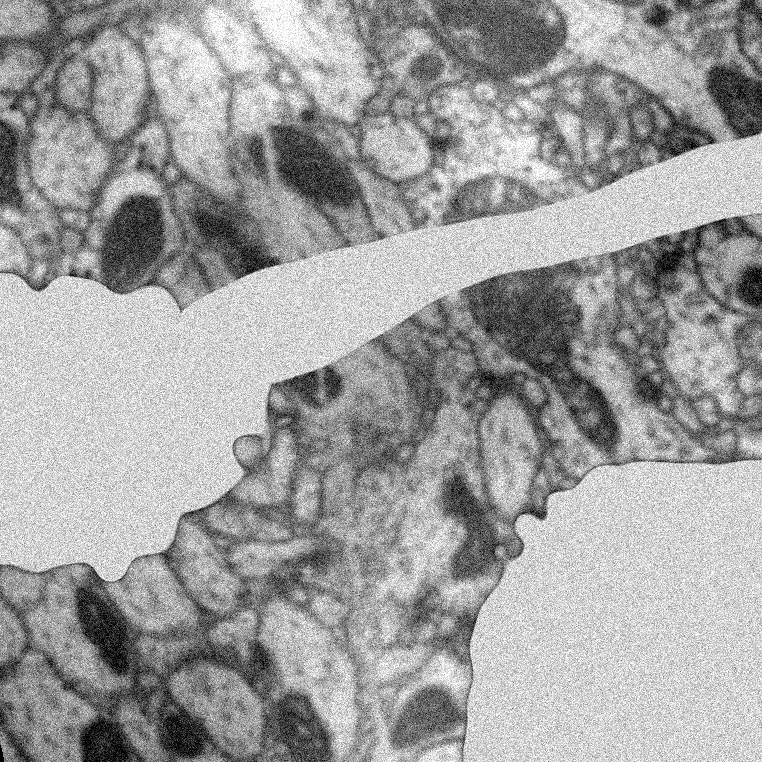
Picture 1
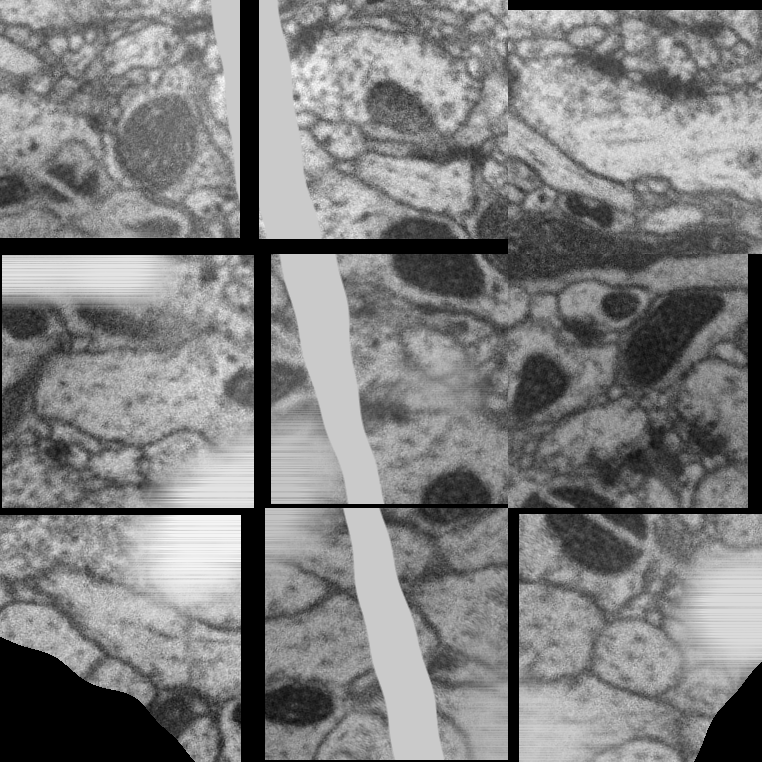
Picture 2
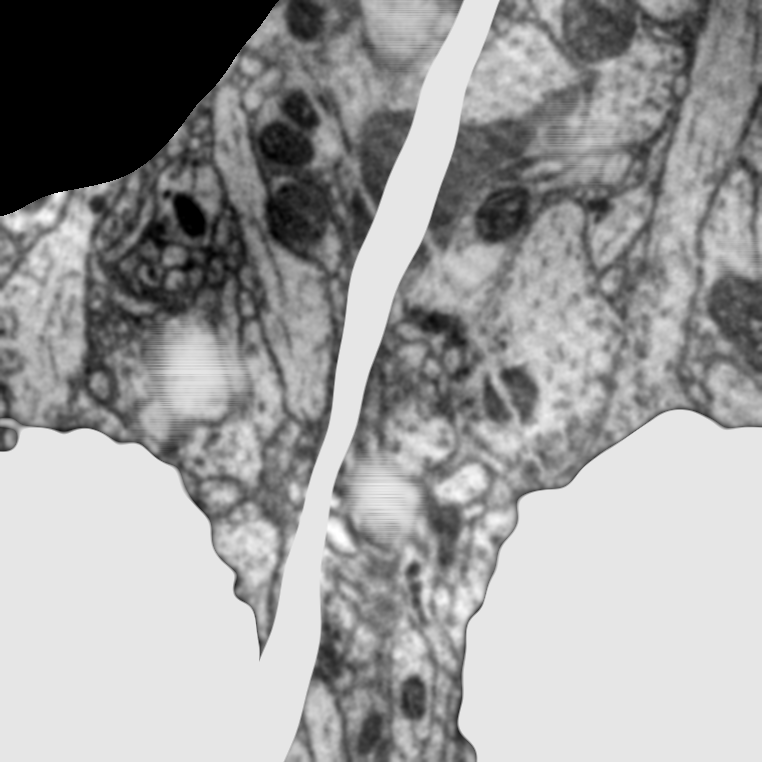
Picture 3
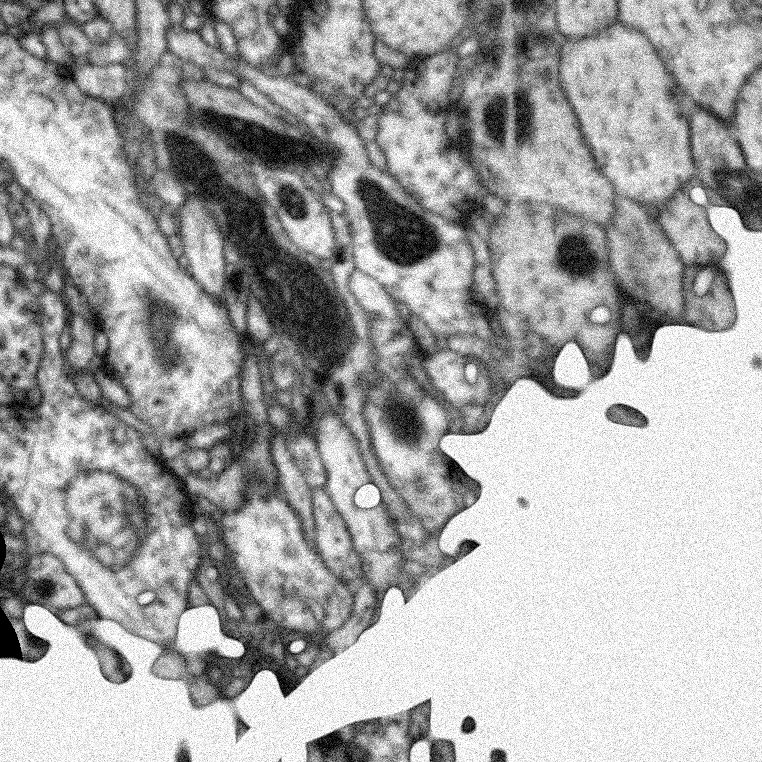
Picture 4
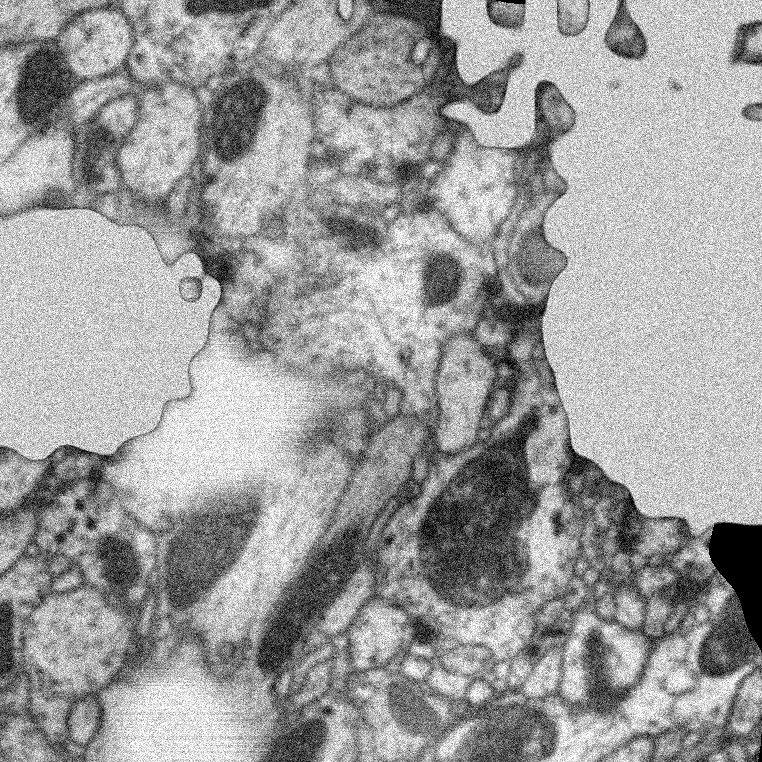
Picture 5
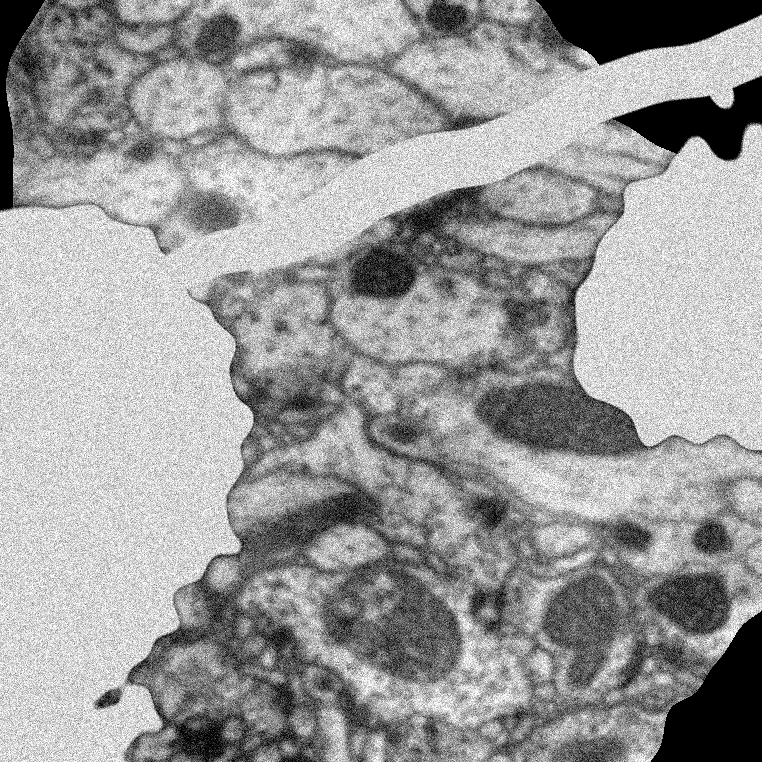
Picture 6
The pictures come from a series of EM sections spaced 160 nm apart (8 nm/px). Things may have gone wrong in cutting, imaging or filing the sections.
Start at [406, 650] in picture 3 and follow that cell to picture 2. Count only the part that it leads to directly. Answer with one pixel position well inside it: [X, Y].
[585, 307]

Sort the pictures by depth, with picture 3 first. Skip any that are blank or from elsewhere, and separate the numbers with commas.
3, 4, 2, 6, 5, 1

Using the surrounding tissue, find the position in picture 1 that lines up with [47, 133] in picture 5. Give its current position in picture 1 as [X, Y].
[120, 726]

